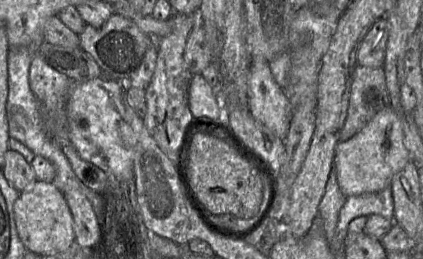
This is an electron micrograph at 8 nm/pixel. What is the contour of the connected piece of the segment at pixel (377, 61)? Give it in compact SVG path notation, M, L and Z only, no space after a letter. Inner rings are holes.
M385 17L376 20L364 36L357 52L357 64L366 67L383 67L388 24Z

